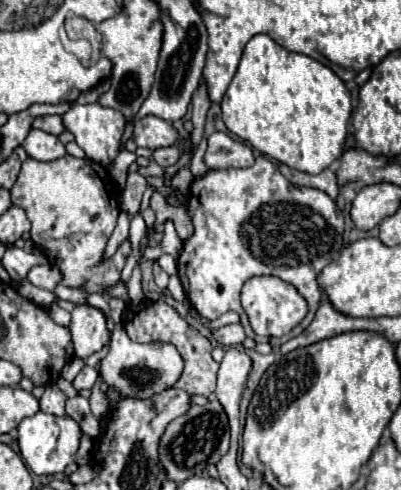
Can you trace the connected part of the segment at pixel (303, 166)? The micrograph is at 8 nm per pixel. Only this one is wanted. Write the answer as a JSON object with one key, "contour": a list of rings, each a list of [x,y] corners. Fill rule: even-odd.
{"contour":[[[257,34],[257,36],[253,36],[253,38],[247,42],[247,46],[245,46],[245,50],[243,50],[243,56],[241,56],[241,62],[239,62],[239,68],[237,68],[237,72],[235,72],[235,76],[233,76],[229,88],[227,88],[227,92],[225,92],[225,96],[223,96],[223,100],[221,100],[221,118],[223,118],[225,126],[227,126],[235,136],[239,136],[241,140],[249,142],[249,144],[251,144],[255,150],[259,150],[261,154],[265,154],[265,156],[269,156],[269,158],[273,158],[273,160],[277,160],[277,162],[281,162],[281,164],[287,164],[289,168],[307,172],[307,174],[319,174],[321,170],[329,168],[333,160],[337,160],[337,158],[341,156],[345,138],[347,138],[347,124],[349,124],[349,118],[351,118],[352,112],[351,94],[349,94],[349,90],[345,88],[345,84],[337,78],[337,74],[335,74],[331,68],[327,68],[325,64],[321,64],[321,62],[317,62],[317,60],[313,60],[313,58],[309,58],[309,56],[303,56],[303,54],[297,54],[297,52],[287,52],[283,46],[279,46],[279,44],[277,44],[273,38],[269,38],[267,34]]]}

